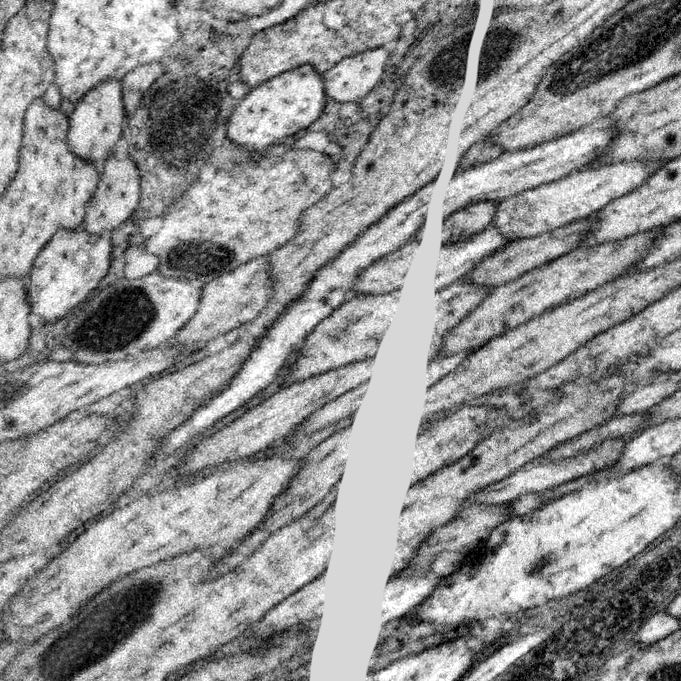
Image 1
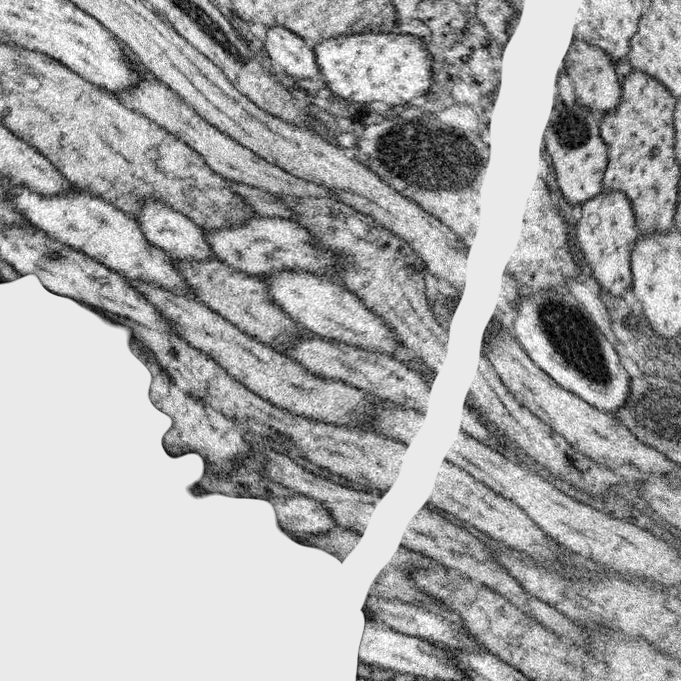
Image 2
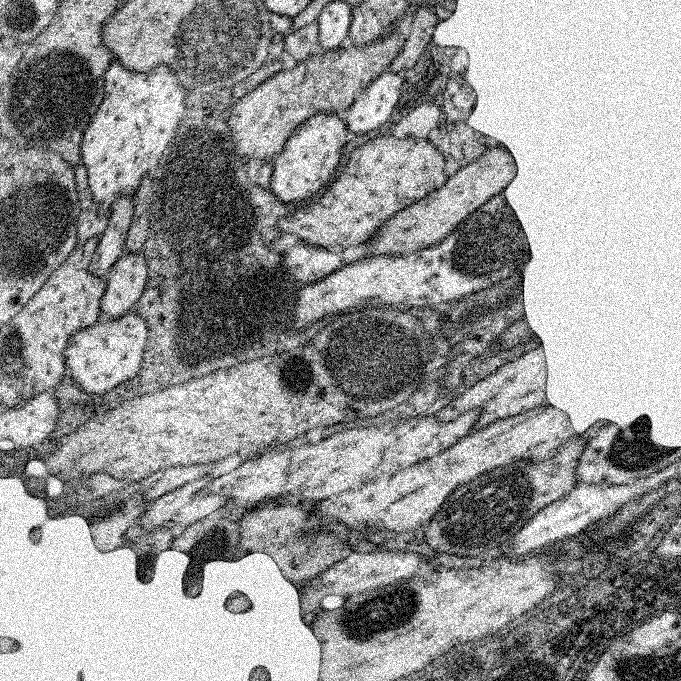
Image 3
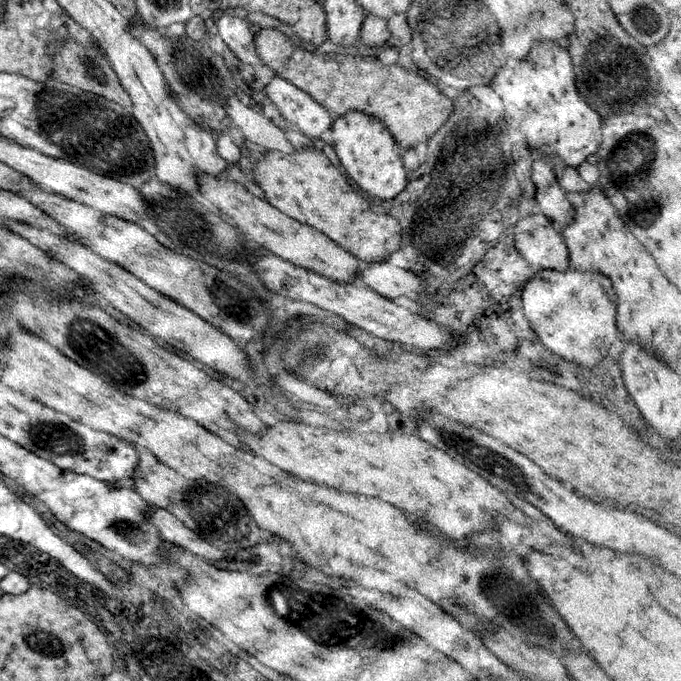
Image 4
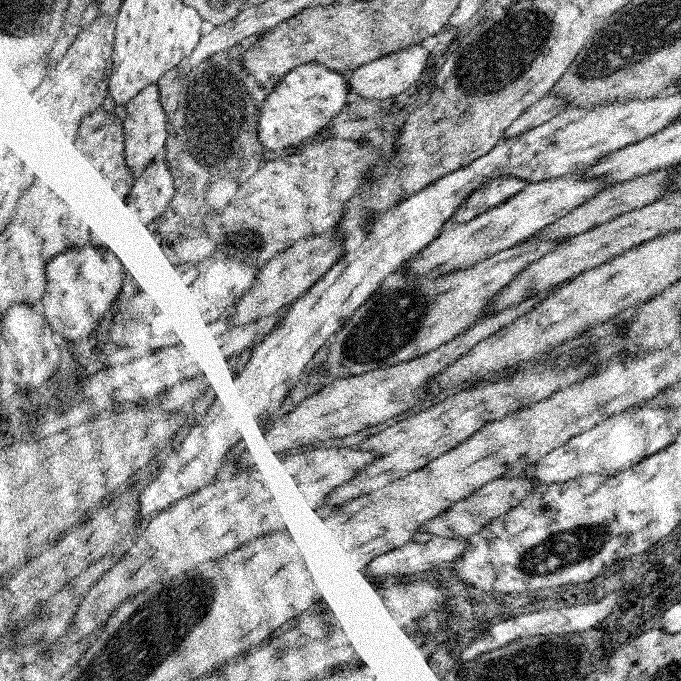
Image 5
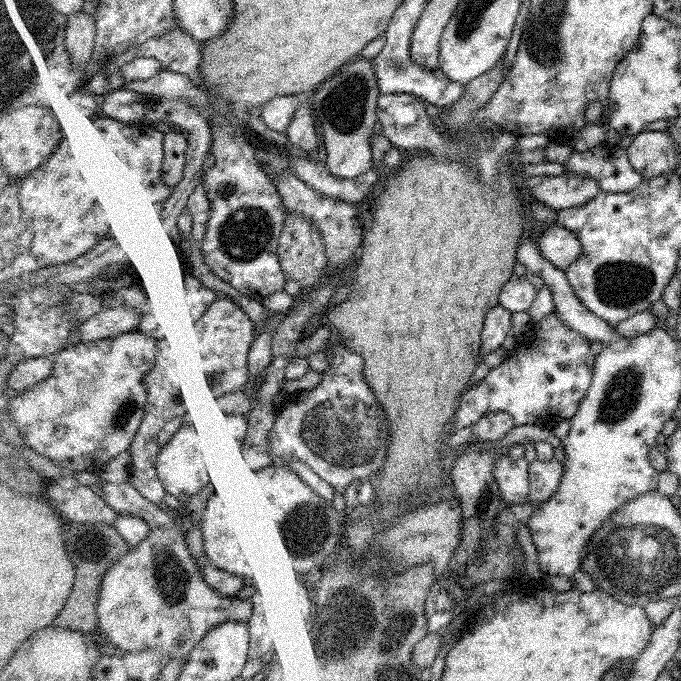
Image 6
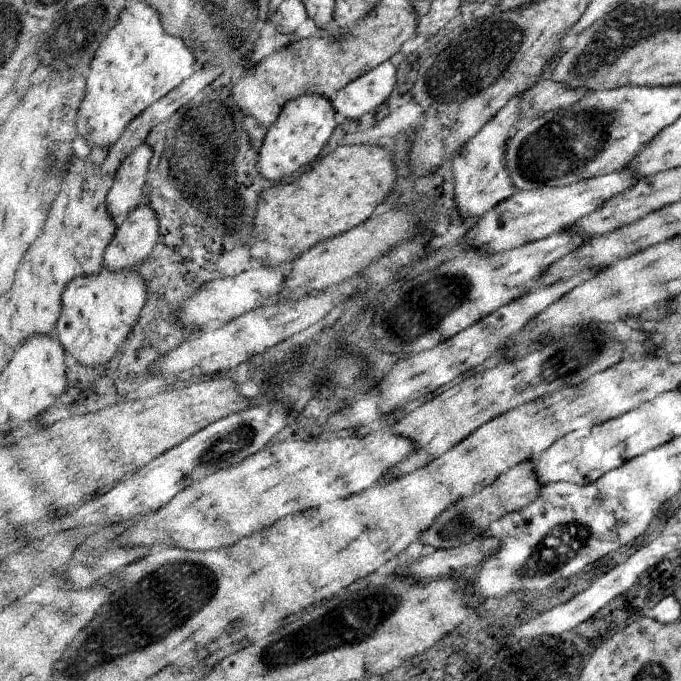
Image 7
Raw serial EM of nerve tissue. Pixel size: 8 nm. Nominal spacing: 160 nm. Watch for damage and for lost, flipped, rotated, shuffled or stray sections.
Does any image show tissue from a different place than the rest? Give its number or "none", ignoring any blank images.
6

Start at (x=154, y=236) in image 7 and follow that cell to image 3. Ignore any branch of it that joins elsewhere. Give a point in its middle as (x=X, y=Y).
(x=124, y=285)

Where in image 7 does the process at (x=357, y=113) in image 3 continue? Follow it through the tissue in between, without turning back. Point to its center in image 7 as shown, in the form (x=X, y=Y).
(x=364, y=95)

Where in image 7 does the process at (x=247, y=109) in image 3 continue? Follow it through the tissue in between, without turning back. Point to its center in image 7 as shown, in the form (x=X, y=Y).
(x=322, y=66)

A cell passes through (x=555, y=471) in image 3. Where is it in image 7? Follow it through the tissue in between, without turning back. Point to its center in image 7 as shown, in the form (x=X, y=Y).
(x=467, y=519)

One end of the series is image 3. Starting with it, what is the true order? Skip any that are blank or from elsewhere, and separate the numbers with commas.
3, 4, 7, 5, 1, 2

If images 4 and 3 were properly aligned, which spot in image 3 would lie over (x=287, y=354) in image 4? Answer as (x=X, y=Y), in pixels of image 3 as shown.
(x=398, y=360)

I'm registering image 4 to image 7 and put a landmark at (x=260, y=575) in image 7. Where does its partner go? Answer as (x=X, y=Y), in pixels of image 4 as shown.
(x=426, y=567)

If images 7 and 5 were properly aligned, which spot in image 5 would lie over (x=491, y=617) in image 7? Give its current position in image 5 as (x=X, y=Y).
(x=509, y=605)

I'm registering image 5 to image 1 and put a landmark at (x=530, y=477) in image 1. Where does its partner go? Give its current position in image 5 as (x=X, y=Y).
(x=527, y=468)

